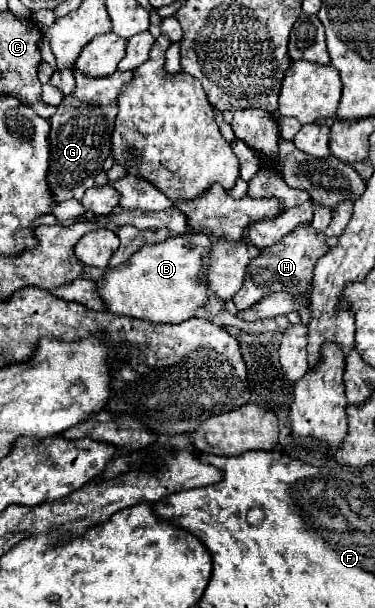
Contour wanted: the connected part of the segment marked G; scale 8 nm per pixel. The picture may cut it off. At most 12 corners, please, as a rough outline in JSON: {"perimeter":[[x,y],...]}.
{"perimeter":[[134,72],[86,78],[50,118],[54,204],[80,200],[110,156]]}

